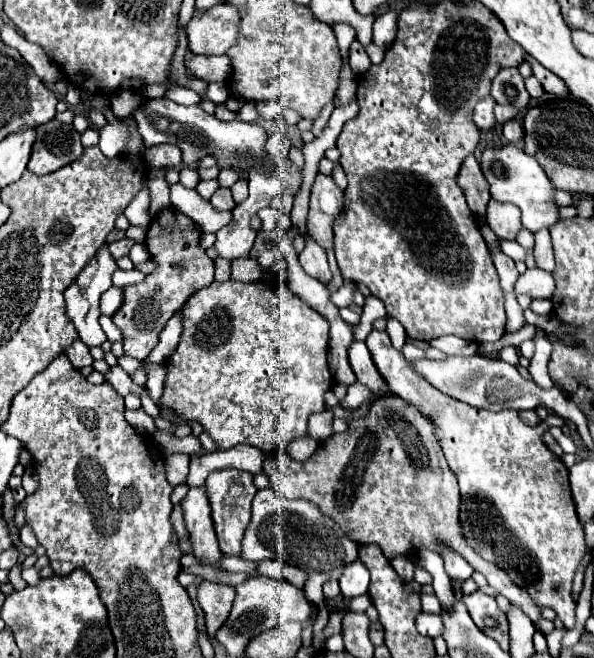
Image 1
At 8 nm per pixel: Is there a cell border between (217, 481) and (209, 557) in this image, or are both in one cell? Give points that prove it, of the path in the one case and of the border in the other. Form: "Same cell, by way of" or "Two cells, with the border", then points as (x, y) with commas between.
Two cells, with the border (205, 485), (207, 500), (209, 500), (211, 507), (211, 516), (214, 520), (214, 529), (223, 555)

